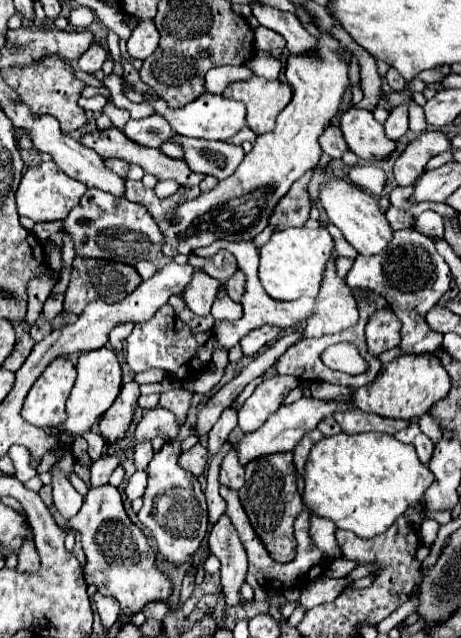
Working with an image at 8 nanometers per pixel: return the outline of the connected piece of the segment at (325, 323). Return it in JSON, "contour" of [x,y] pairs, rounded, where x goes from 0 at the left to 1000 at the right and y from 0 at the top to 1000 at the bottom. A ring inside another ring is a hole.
{"contour":[[[720,408],[703,426],[698,455],[685,467],[685,486],[655,517],[655,533],[755,517],[768,505],[777,505],[777,480],[751,442],[729,433]]]}

